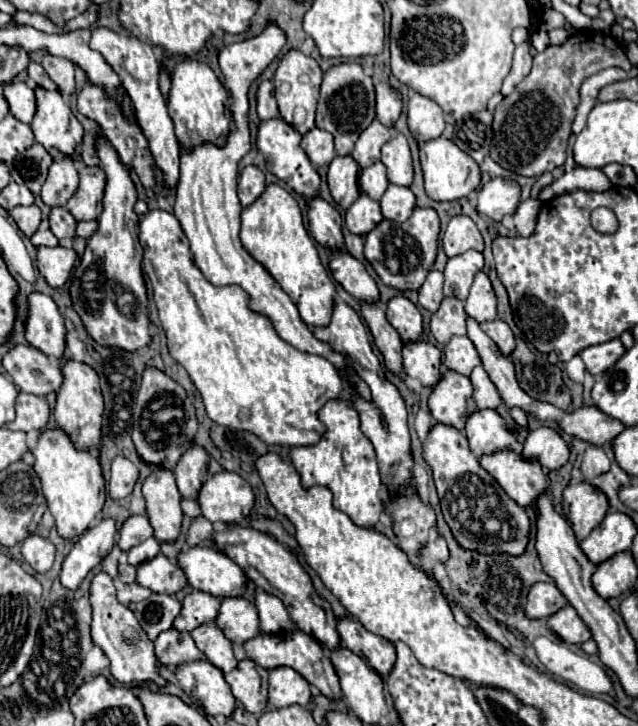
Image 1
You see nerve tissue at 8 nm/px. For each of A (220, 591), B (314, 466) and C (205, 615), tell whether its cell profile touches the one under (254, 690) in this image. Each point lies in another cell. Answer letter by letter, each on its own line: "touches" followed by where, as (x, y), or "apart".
A: apart
B: apart
C: apart

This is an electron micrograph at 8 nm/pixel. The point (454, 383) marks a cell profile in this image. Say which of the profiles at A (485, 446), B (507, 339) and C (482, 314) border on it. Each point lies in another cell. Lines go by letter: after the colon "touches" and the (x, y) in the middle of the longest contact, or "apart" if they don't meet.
A: touches (468, 417)
B: apart
C: apart

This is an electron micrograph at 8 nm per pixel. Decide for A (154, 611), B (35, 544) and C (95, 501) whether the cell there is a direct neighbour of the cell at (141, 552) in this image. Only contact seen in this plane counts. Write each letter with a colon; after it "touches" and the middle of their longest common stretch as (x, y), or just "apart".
A: apart
B: apart
C: apart

